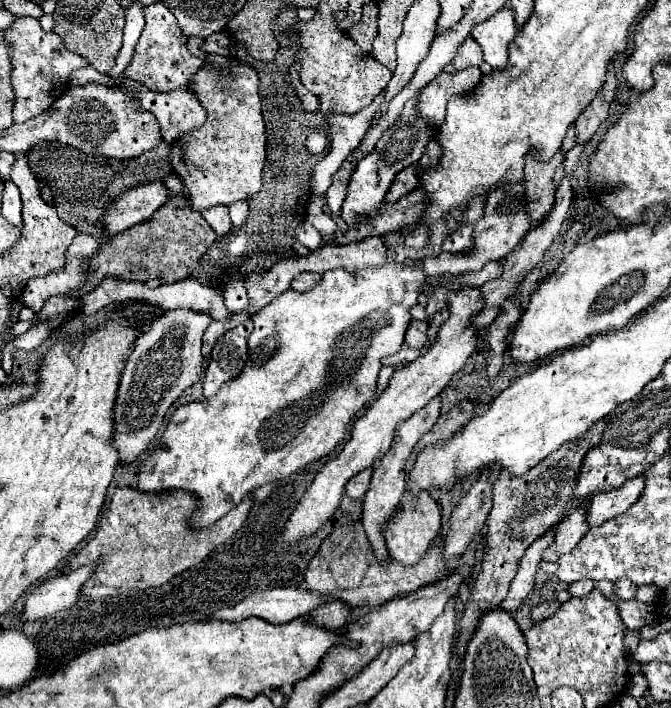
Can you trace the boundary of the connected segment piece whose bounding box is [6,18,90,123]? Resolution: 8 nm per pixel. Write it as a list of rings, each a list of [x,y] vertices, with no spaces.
[[[18,18],[6,32],[6,40],[14,44],[12,48],[12,86],[16,92],[16,104],[12,112],[14,123],[22,123],[38,114],[42,114],[58,96],[64,94],[68,76],[76,68],[88,68],[84,56],[68,52],[64,42],[56,32],[44,32],[36,18]]]

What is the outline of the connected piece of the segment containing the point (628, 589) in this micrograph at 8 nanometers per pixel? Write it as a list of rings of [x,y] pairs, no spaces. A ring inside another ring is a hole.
[[[622,578],[614,584],[616,588],[616,594],[622,598],[622,600],[634,600],[634,594],[636,594],[636,586],[628,580],[628,578]]]

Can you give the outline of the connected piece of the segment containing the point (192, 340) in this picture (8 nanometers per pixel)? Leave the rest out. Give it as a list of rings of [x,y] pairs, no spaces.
[[[168,310],[136,338],[134,350],[122,370],[120,388],[114,404],[112,446],[122,464],[134,462],[154,442],[170,406],[180,394],[202,376],[202,334],[212,322],[208,314],[194,310]]]

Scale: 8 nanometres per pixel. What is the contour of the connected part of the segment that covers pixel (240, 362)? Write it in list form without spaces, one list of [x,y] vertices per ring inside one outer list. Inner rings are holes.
[[[252,322],[238,324],[236,328],[224,332],[220,340],[216,340],[210,364],[206,368],[204,378],[204,396],[216,396],[218,388],[240,376],[246,360],[248,360],[248,336],[252,332]]]

